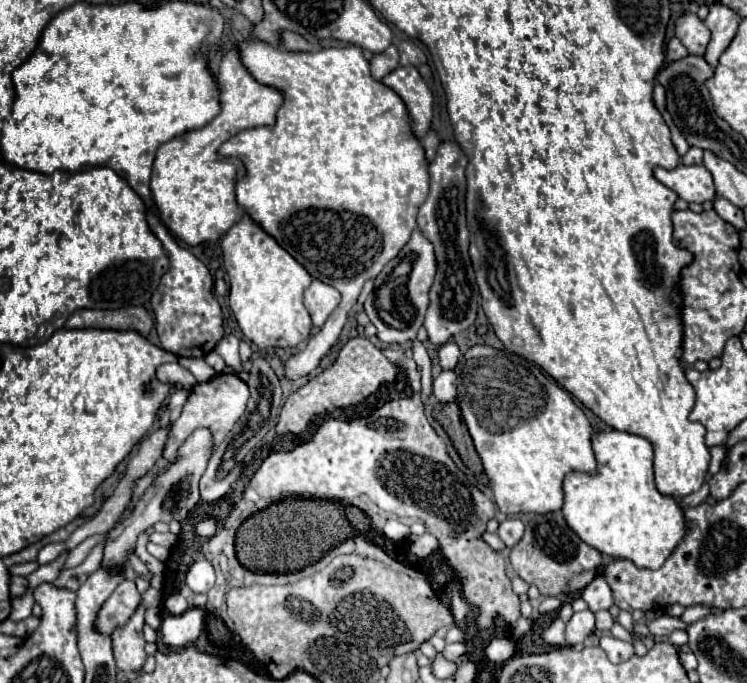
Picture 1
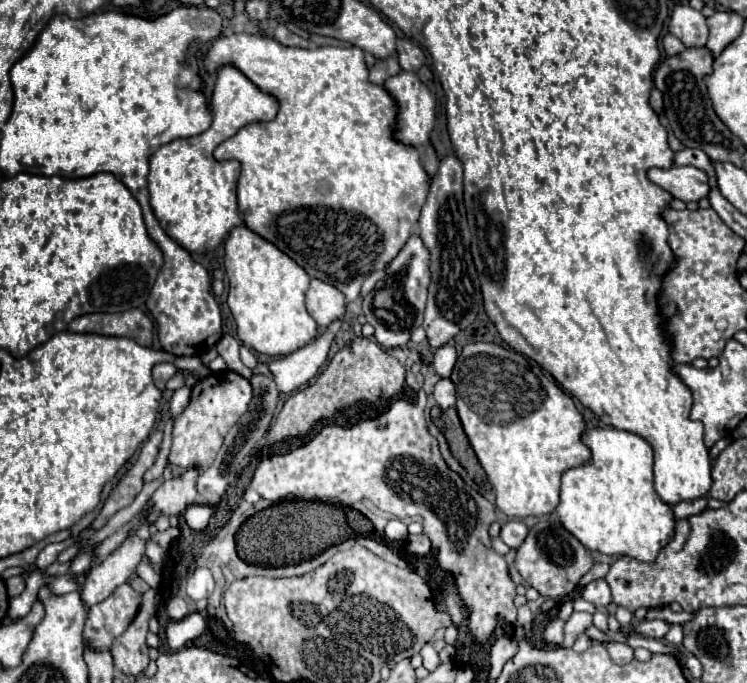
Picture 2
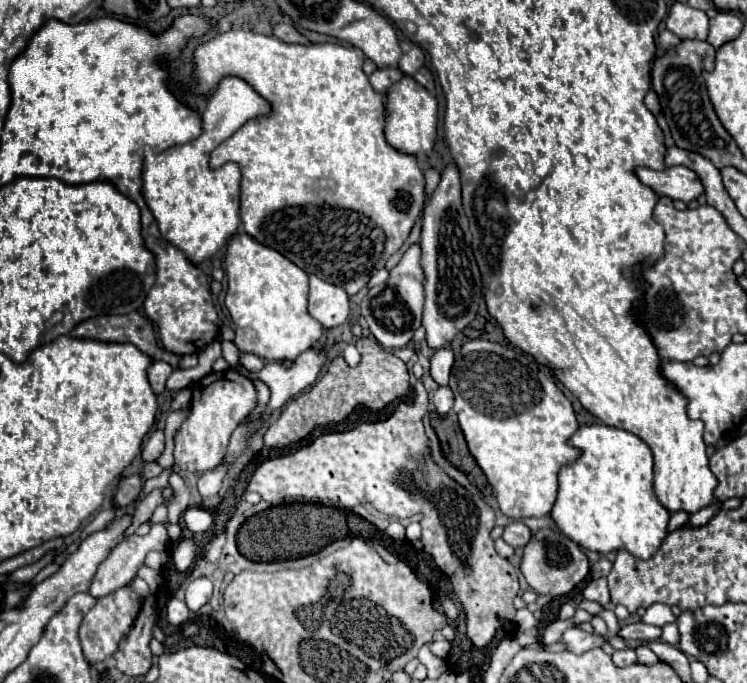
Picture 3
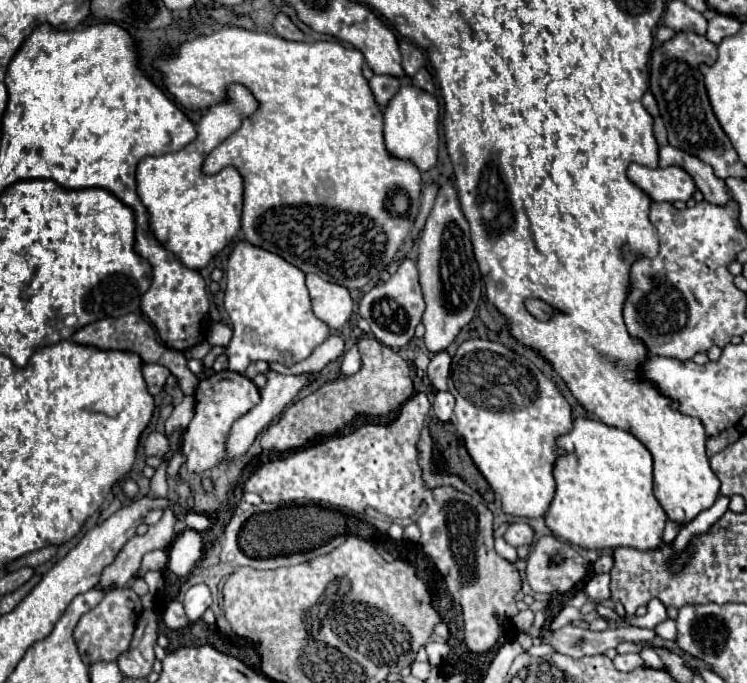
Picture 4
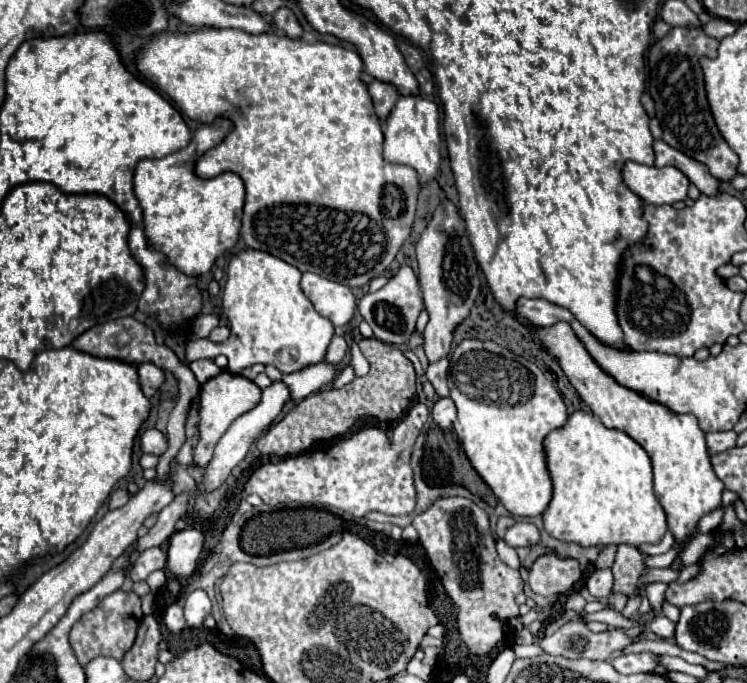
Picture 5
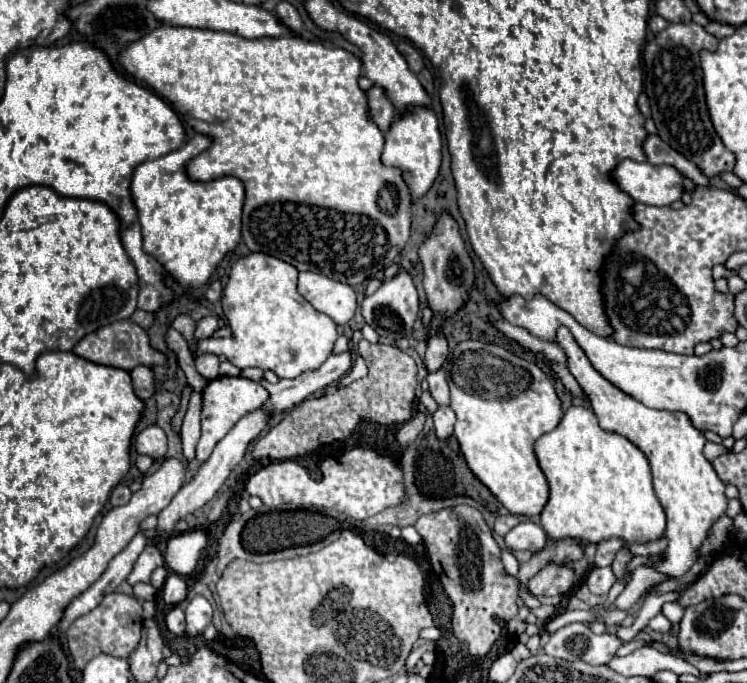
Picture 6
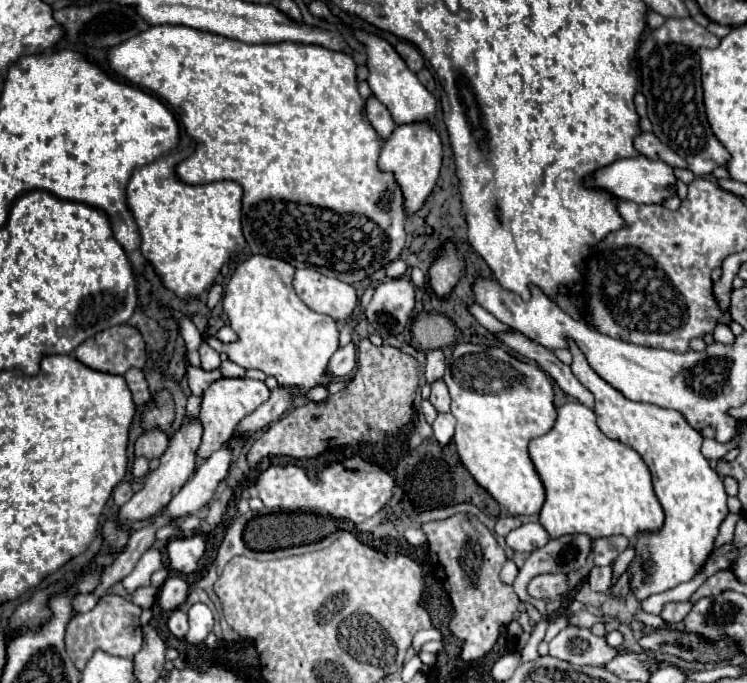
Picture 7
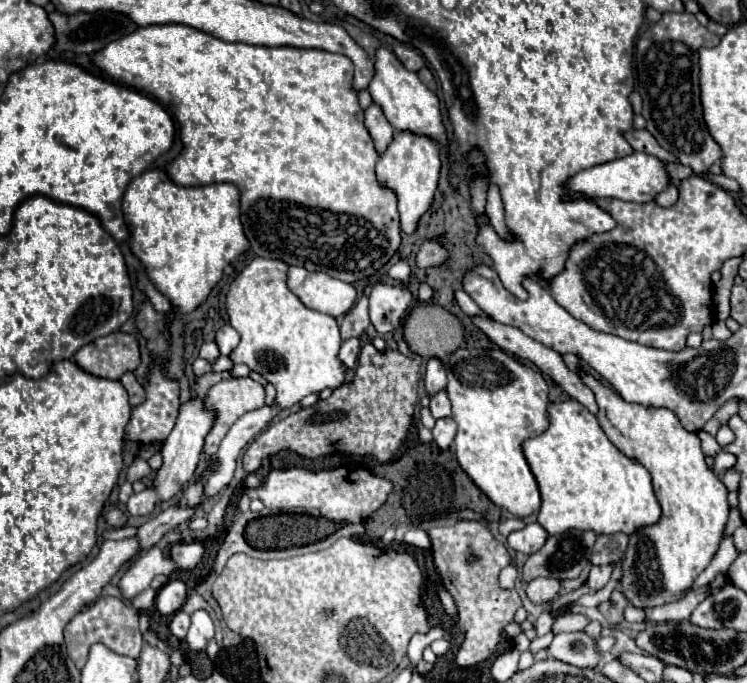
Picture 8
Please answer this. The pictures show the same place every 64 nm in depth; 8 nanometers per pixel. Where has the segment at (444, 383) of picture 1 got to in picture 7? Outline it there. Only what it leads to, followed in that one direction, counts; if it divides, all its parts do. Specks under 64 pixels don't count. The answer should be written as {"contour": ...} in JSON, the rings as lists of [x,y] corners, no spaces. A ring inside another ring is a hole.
{"contour":[[[438,414],[438,418],[432,424],[432,428],[434,428],[434,438],[438,440],[438,444],[446,446],[446,444],[450,444],[450,440],[454,436],[456,418],[452,414]]]}

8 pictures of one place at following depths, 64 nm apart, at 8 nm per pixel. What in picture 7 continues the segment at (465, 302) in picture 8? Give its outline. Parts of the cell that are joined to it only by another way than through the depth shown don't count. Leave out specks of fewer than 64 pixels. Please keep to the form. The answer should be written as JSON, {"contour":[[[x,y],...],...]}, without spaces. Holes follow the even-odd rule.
{"contour":[[[472,302],[470,306],[468,306],[468,312],[486,328],[486,330],[490,330],[490,332],[496,332],[496,330],[512,330],[512,328],[508,328],[508,326],[504,326],[500,320],[496,320],[492,314],[488,314],[480,304],[476,304],[476,302]]]}

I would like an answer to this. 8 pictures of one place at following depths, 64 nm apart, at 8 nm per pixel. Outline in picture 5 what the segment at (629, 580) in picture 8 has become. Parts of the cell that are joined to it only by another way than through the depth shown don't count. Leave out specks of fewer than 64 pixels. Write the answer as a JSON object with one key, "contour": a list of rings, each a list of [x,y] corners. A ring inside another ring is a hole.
{"contour":[[[558,322],[548,330],[538,330],[538,334],[548,352],[558,358],[560,368],[576,388],[578,396],[602,420],[602,424],[606,428],[626,432],[650,456],[654,468],[654,492],[668,516],[668,530],[674,536],[674,550],[678,552],[670,568],[680,570],[680,554],[694,538],[700,518],[710,514],[712,510],[722,508],[724,492],[724,484],[712,470],[704,432],[700,430],[696,418],[692,418],[690,414],[674,414],[668,408],[656,402],[648,402],[640,394],[620,386],[592,360],[592,356],[586,352],[586,348],[566,322]]]}

